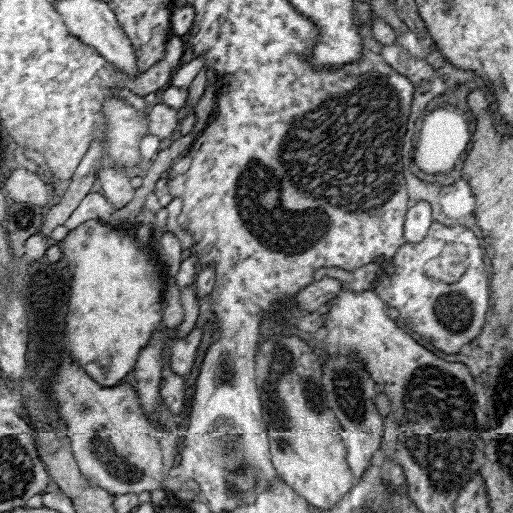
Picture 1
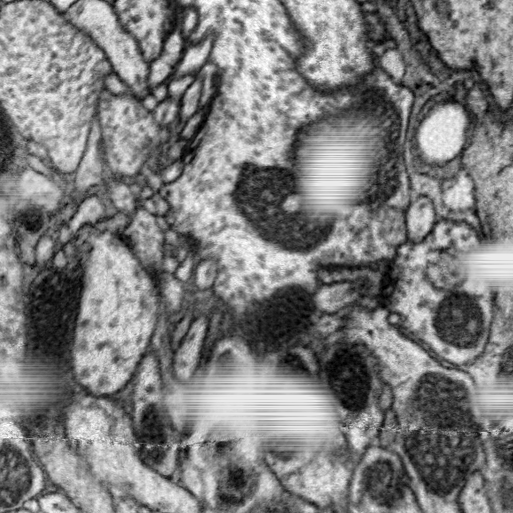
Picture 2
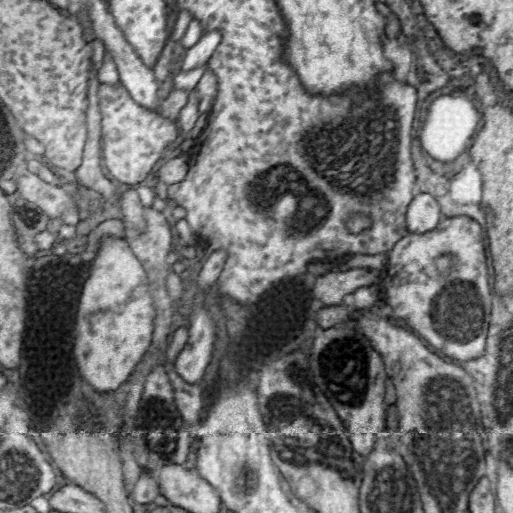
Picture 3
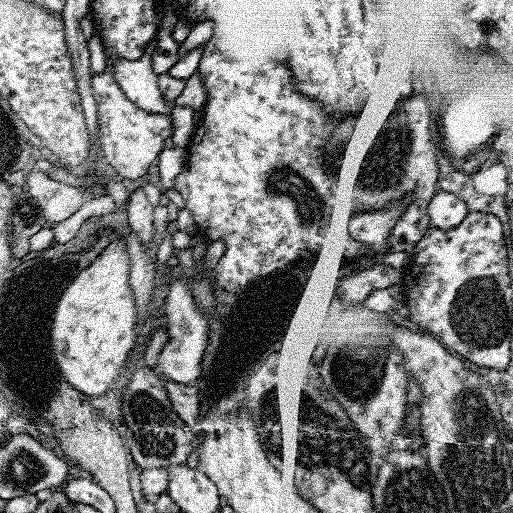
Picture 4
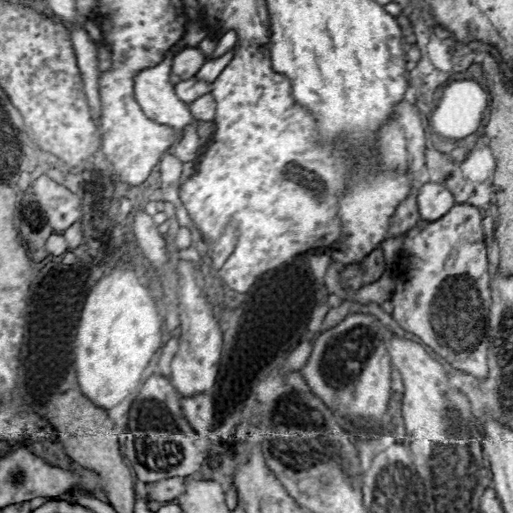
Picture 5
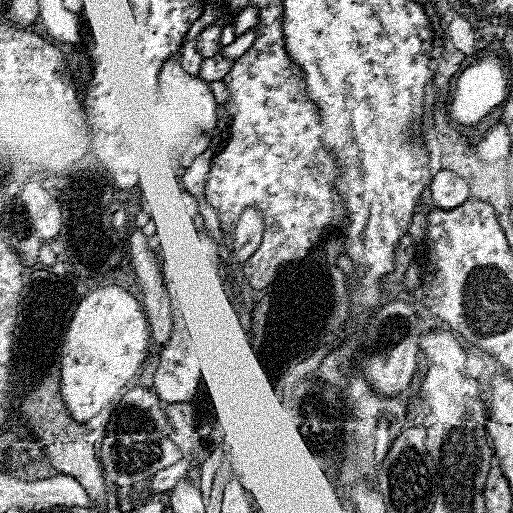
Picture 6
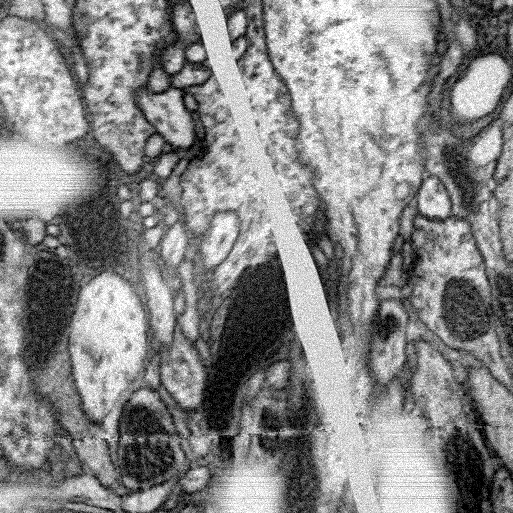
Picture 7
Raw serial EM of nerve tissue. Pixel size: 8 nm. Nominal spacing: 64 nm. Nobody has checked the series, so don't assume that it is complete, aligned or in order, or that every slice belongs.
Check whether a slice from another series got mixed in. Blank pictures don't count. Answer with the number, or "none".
none

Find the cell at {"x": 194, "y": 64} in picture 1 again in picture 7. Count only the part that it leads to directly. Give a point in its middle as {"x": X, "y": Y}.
{"x": 237, "y": 26}

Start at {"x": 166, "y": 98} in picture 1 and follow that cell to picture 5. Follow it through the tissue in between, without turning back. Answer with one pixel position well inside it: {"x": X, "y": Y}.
{"x": 213, "y": 68}

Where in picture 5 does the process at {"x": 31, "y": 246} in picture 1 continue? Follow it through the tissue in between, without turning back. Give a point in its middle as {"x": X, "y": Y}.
{"x": 57, "y": 245}

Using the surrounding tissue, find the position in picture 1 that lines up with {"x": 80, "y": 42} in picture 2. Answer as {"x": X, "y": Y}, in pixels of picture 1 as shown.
{"x": 76, "y": 37}

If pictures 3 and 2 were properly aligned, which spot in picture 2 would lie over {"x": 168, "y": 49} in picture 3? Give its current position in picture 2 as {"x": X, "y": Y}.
{"x": 169, "y": 44}

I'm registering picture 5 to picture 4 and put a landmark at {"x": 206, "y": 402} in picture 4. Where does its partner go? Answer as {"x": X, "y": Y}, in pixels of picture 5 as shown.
{"x": 215, "y": 407}

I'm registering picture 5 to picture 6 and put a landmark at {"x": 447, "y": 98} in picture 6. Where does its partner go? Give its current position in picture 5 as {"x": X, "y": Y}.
{"x": 431, "y": 110}

